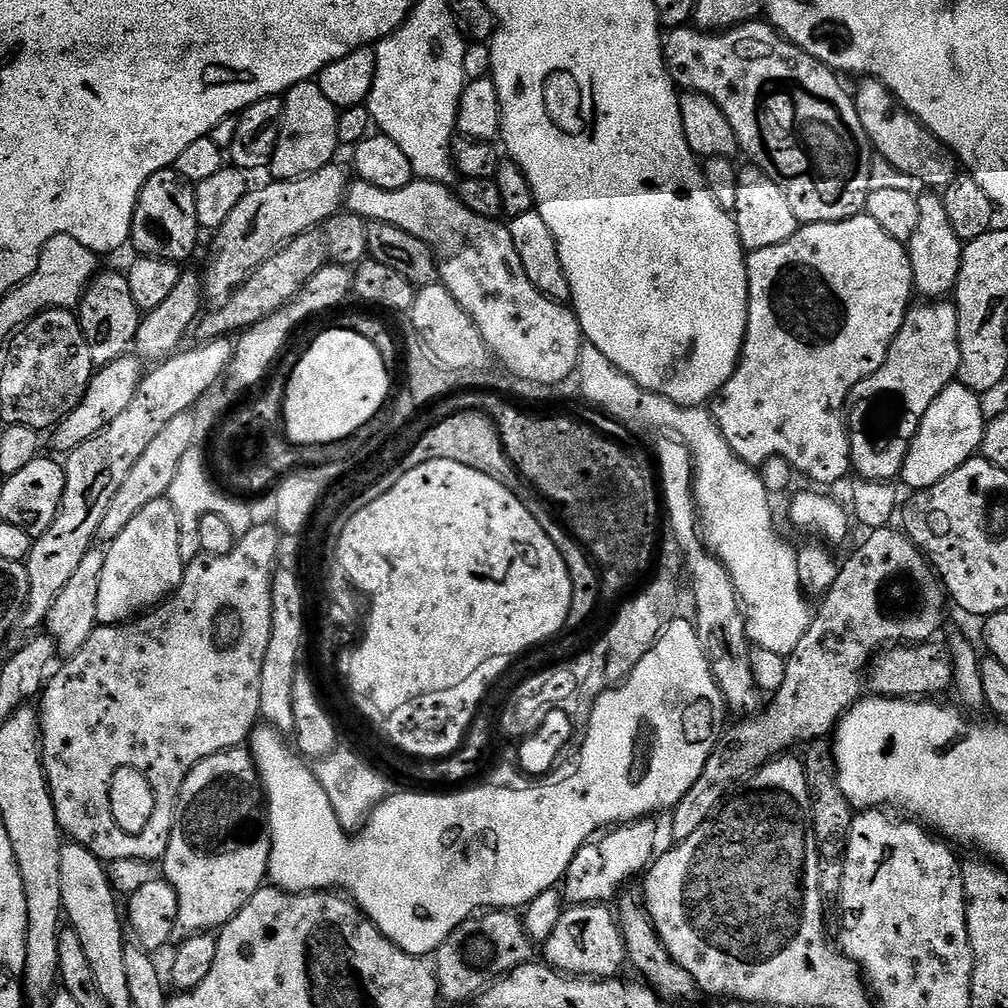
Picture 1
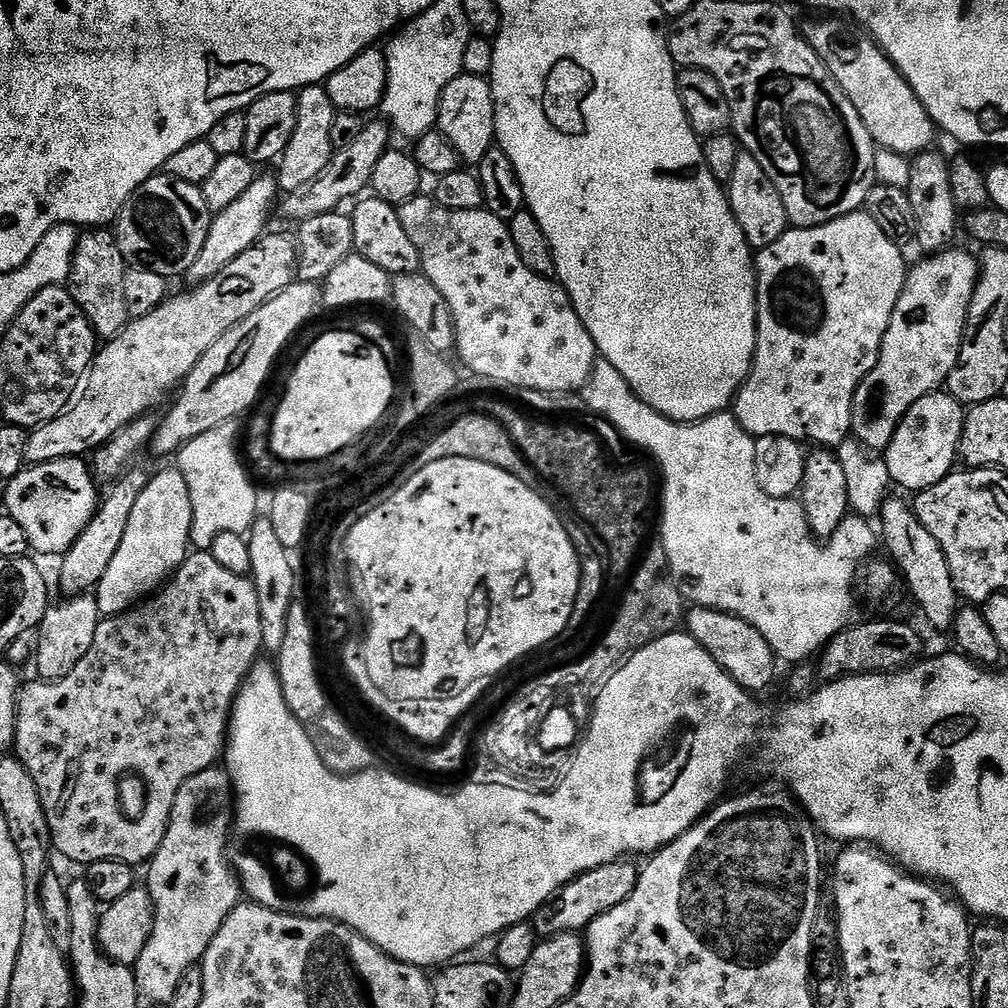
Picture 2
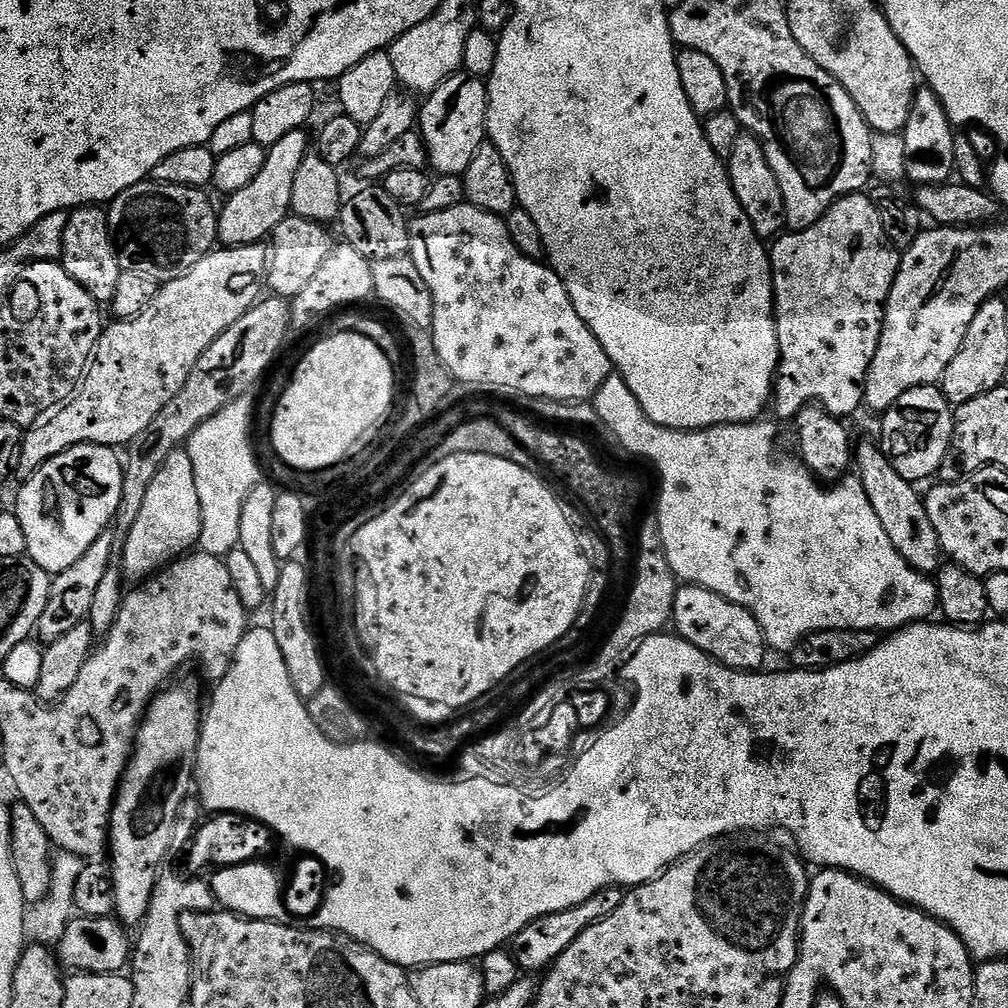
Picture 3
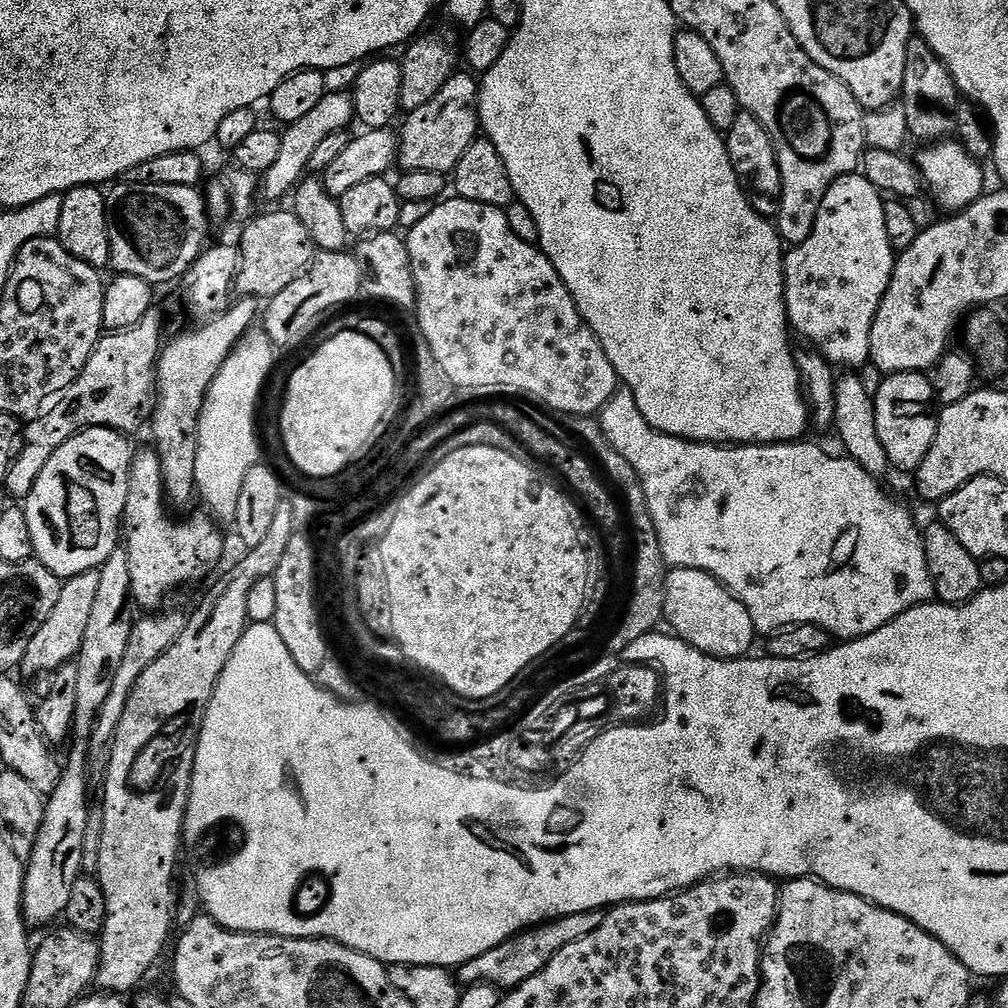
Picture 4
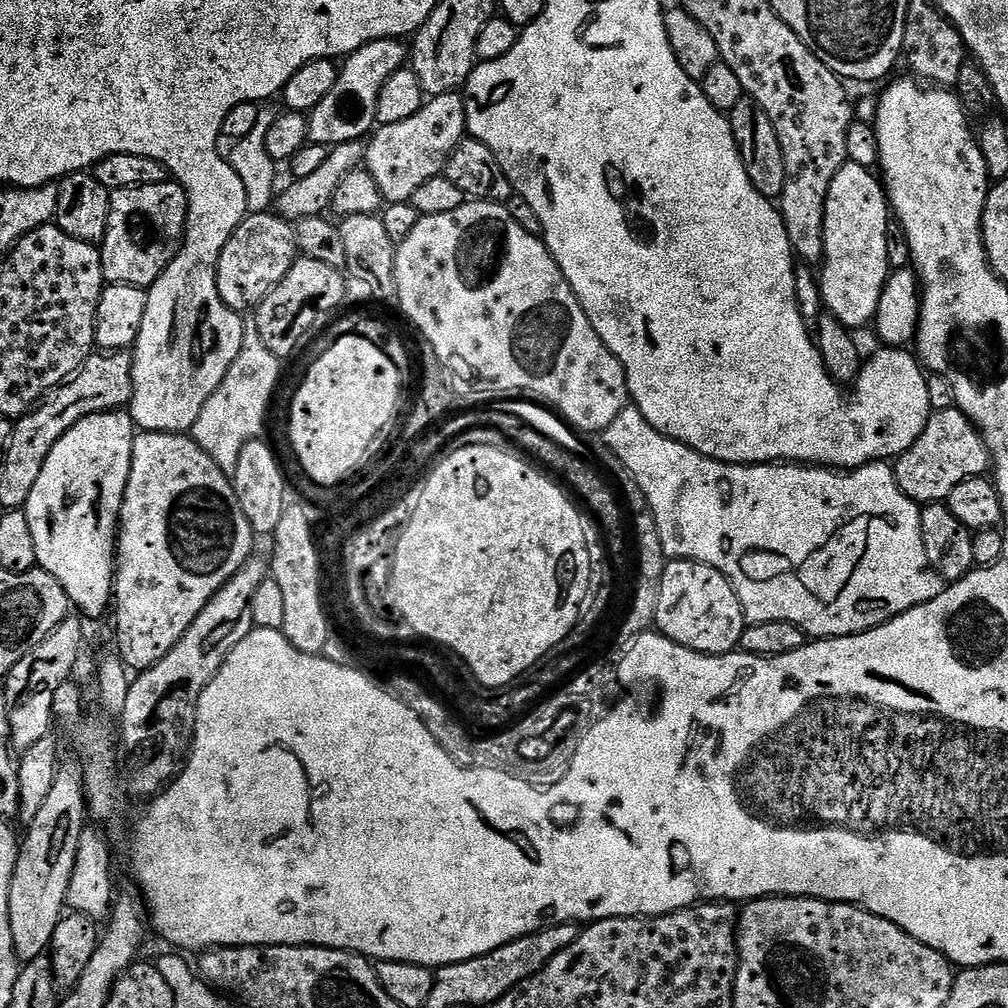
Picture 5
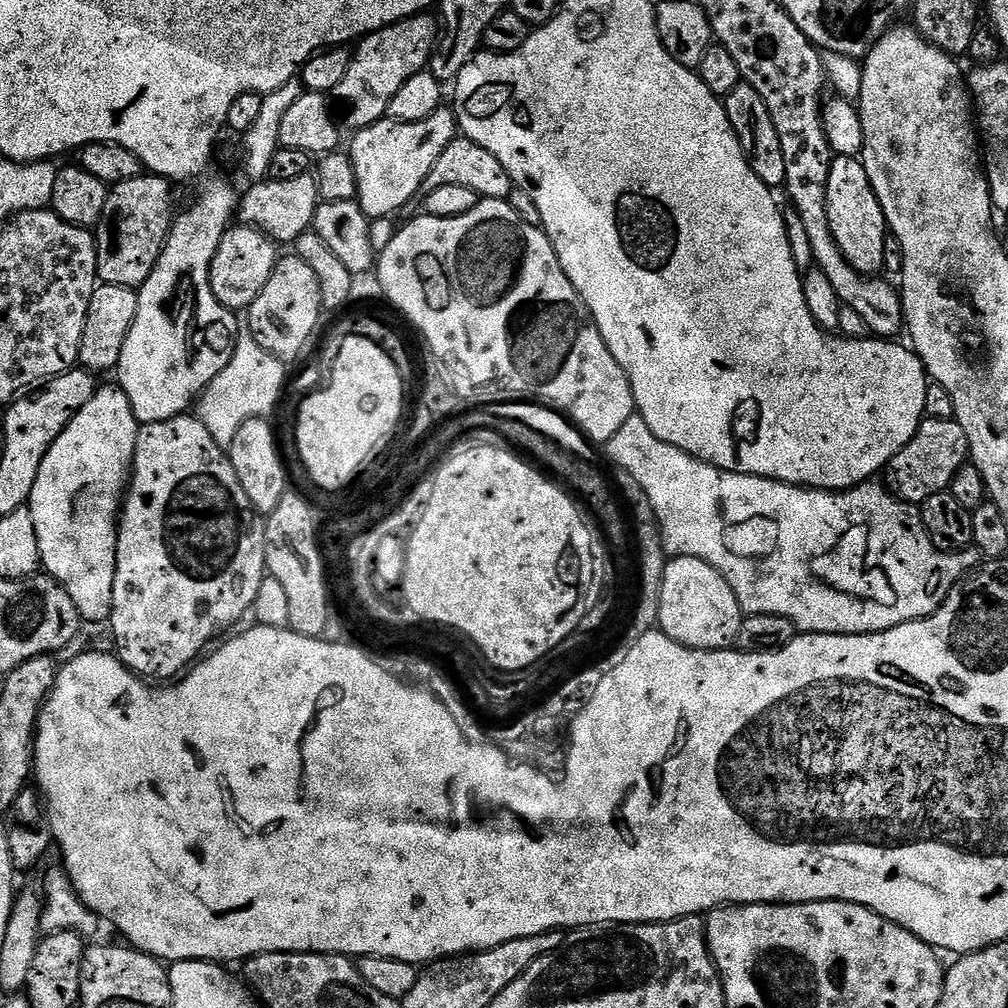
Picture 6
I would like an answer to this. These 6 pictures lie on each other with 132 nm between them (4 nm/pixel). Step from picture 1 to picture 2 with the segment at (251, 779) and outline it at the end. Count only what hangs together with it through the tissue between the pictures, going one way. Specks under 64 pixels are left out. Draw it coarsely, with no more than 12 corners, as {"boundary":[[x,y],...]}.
{"boundary":[[223,767],[178,790],[134,966],[167,1006],[242,900]]}

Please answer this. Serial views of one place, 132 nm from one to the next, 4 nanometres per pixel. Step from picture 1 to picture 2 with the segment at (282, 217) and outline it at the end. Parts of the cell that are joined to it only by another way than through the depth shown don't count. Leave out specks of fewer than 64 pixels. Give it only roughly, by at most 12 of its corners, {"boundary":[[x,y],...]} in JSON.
{"boundary":[[383,119],[352,145],[307,188],[283,197],[290,219],[335,212],[369,191],[390,150]]}

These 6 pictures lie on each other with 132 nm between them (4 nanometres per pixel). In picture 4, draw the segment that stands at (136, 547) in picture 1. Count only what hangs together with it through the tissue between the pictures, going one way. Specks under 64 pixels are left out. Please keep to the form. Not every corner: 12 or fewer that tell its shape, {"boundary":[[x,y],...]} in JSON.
{"boundary":[[258,312],[167,341],[150,428],[169,505],[197,495],[206,394]]}

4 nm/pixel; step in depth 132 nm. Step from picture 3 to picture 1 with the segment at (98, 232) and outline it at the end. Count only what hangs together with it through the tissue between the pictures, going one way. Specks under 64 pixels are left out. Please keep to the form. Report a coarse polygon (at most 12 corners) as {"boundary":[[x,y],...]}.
{"boundary":[[97,271],[78,319],[97,369],[129,355],[142,313],[123,271]]}

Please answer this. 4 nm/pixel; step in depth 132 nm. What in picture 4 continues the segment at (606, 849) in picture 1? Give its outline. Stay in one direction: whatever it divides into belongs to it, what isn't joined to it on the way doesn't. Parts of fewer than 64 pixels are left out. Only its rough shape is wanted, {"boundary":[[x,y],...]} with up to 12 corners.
{"boundary":[[599,908],[525,928],[459,965],[461,985],[501,990],[598,930]]}

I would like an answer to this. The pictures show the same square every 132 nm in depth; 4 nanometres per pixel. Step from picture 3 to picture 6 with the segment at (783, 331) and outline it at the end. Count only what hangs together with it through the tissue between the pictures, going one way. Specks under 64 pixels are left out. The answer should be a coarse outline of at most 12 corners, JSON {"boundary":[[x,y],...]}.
{"boundary":[[857,157],[826,182],[834,242],[865,274],[884,267],[890,229]]}

